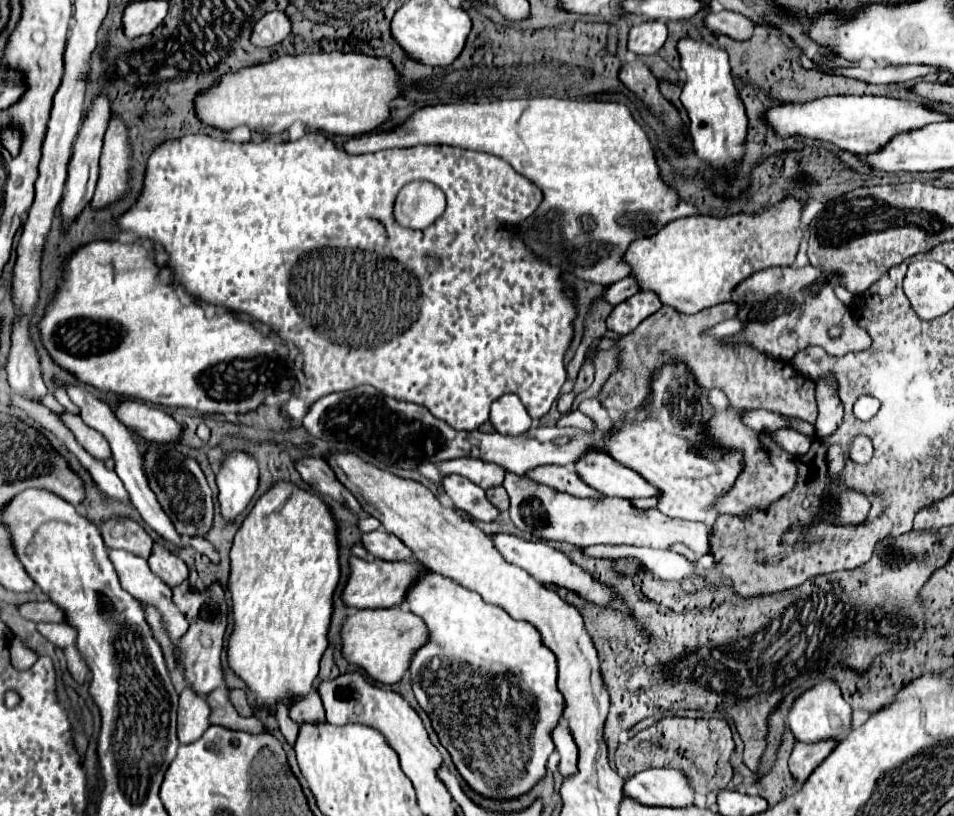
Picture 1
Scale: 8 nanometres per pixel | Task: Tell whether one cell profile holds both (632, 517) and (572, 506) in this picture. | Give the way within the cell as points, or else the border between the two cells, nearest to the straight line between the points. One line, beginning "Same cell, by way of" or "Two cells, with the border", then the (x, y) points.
Same cell, by way of (631, 517)

